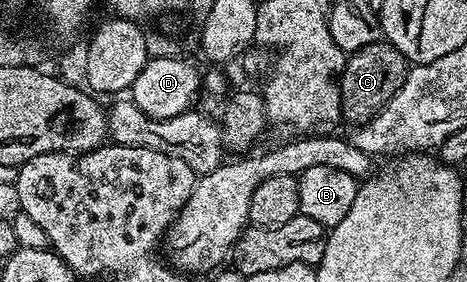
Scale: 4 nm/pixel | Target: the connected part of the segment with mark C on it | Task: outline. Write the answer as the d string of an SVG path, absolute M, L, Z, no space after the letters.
M386 41L370 43L350 52L347 55L347 63L343 66L343 72L339 75L339 115L347 118L351 125L368 123L397 93L397 89L405 85L408 70L409 64L406 57L393 44Z

